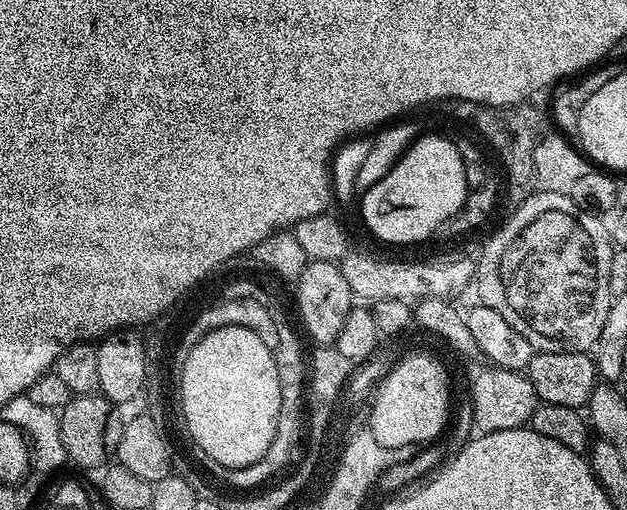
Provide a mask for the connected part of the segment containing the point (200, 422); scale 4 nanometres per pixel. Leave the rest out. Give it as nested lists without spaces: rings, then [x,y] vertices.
[[[231,325],[218,331],[210,331],[183,358],[185,363],[181,375],[181,407],[189,435],[197,445],[226,468],[244,469],[247,465],[258,463],[274,439],[276,421],[280,418],[281,400],[278,387],[278,367],[275,357],[246,327]]]

